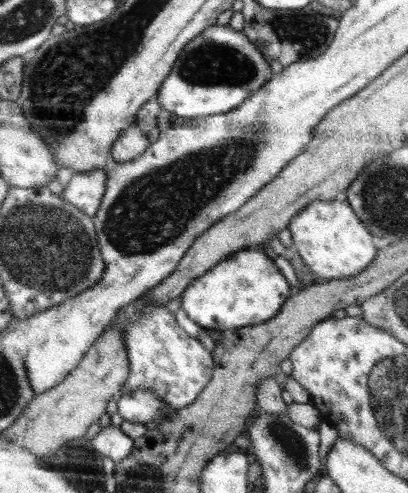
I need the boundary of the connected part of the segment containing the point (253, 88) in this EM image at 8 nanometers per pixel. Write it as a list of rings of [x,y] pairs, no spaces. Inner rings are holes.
[[[212,25],[193,38],[178,55],[155,98],[175,118],[194,119],[239,108],[274,75],[268,59],[244,34],[228,25]]]

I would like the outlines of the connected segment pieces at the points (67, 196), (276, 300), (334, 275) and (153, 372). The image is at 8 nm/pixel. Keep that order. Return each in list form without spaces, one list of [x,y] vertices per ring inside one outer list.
[[[94,169],[88,173],[75,174],[60,196],[82,213],[94,217],[100,207],[104,189],[106,189],[106,174],[103,169]]]
[[[259,248],[236,251],[216,263],[208,272],[192,280],[181,294],[181,309],[202,329],[231,331],[250,327],[272,319],[291,296],[285,276]]]
[[[314,200],[288,223],[293,245],[311,279],[349,279],[358,275],[375,259],[374,238],[346,201]]]
[[[136,299],[115,317],[115,322],[123,324],[123,341],[130,361],[130,376],[119,394],[151,390],[172,409],[183,409],[198,398],[211,379],[215,367],[211,351],[184,331],[167,307],[146,306],[142,314],[136,314],[140,303],[142,300]]]

